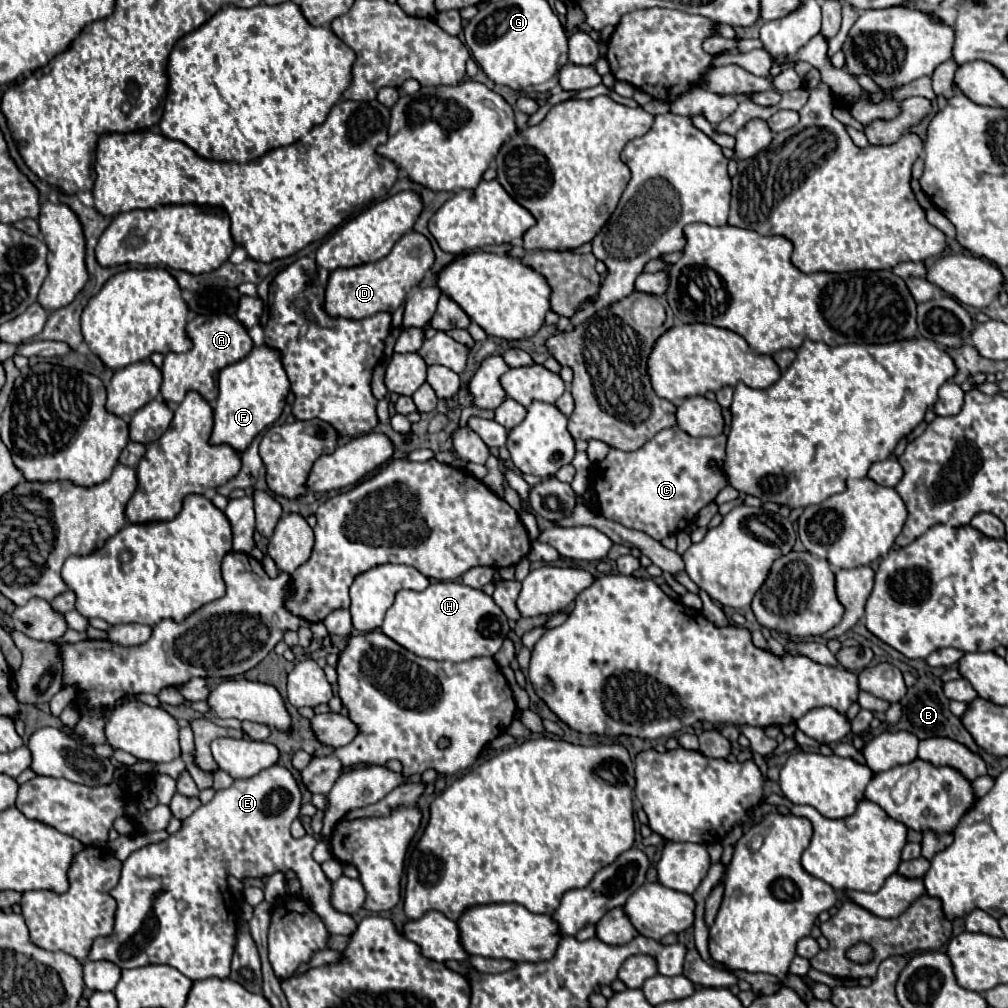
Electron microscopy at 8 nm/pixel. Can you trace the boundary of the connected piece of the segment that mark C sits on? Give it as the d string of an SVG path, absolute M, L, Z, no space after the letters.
M679 426L655 434L643 448L623 452L611 448L607 458L593 468L591 488L597 496L601 516L627 528L641 530L655 540L687 528L697 512L717 498L729 484L721 472L725 462L727 436L693 438Z

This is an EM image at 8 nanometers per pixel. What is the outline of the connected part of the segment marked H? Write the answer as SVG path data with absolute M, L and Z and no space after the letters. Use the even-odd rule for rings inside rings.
M435 582L423 592L397 592L381 624L381 632L417 656L463 662L477 656L495 656L509 632L509 622L485 592L461 582Z

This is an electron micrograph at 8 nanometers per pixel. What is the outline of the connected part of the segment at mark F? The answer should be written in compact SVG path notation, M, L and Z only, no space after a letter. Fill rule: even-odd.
M267 346L253 348L243 360L229 364L219 374L219 396L213 404L215 424L209 444L211 446L227 444L237 454L243 454L255 440L255 436L261 434L261 430L273 426L279 420L287 394L289 394L289 378L281 366L279 352Z

